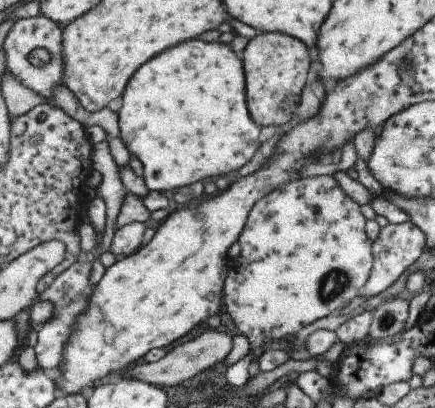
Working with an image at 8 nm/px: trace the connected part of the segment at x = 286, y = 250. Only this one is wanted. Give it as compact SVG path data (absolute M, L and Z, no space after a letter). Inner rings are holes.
M332 175L299 178L297 181L283 185L281 189L277 189L276 192L270 193L267 197L263 197L261 201L255 204L249 214L248 225L241 234L239 245L243 247L243 251L237 259L230 259L229 277L225 282L226 312L230 315L239 332L248 339L251 346L250 351L255 354L256 358L259 358L265 351L263 348L265 343L275 341L275 339L285 339L285 337L291 337L291 335L295 336L307 325L311 325L330 313L345 308L349 301L355 299L363 291L372 271L372 241L365 235L365 219L359 213L357 203L341 189Z

